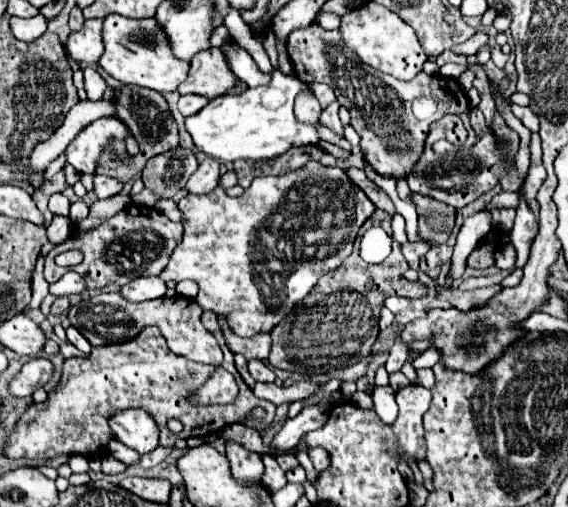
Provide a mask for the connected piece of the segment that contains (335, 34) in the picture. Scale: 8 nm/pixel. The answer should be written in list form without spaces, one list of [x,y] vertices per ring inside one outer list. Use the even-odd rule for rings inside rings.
[[[319,24],[299,28],[291,32],[287,40],[287,54],[299,80],[305,84],[325,82],[335,90],[339,104],[351,112],[351,126],[361,136],[361,148],[367,162],[381,176],[395,176],[401,180],[415,170],[423,154],[429,128],[437,122],[437,118],[445,114],[459,114],[467,126],[469,98],[457,80],[441,74],[429,76],[425,72],[419,72],[409,82],[397,80],[363,64],[349,48],[343,46],[339,30],[329,32]]]

